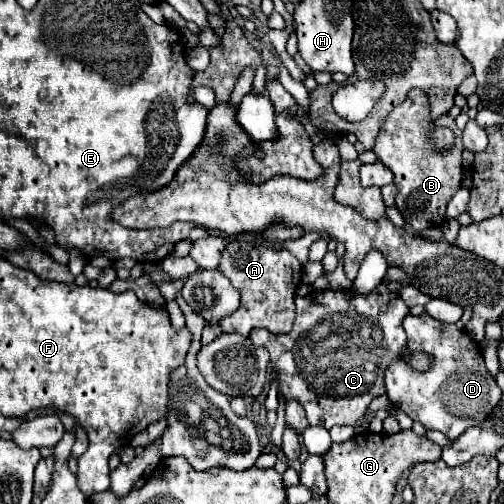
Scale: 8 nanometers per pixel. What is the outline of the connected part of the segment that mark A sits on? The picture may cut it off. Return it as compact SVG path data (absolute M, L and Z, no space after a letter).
M271 223L271 227L267 227L265 233L261 235L261 239L263 239L261 243L253 243L253 241L239 243L237 241L237 243L229 243L225 247L221 263L219 263L219 271L225 277L229 277L233 287L241 293L239 311L235 311L235 313L223 317L223 321L219 321L219 325L225 333L239 333L239 335L247 337L249 331L255 327L265 327L271 333L291 331L293 317L295 317L293 297L301 283L299 281L301 265L293 253L287 249L275 249L271 243L273 241L277 241L277 243L293 241L293 239L299 239L301 235L303 235L301 227L287 227L285 223Z

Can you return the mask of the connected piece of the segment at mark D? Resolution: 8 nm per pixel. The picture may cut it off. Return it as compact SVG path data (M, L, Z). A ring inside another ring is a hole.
M427 313L407 315L403 327L409 337L407 347L411 351L427 351L433 357L433 367L427 373L417 373L403 359L395 359L385 373L387 397L393 407L425 425L425 429L441 431L449 439L457 439L465 429L483 423L499 403L501 389L483 363L479 343L467 331L437 321Z

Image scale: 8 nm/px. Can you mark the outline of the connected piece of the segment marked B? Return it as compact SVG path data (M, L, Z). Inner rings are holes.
M413 89L409 97L395 107L395 111L383 123L377 143L373 147L379 161L385 163L395 175L397 193L397 209L403 213L407 227L413 231L421 231L427 227L439 227L445 221L445 207L461 187L461 131L455 125L455 119L441 115L439 119L431 119L427 95L423 91ZM433 127L449 127L455 133L455 143L451 149L437 151L433 145Z

